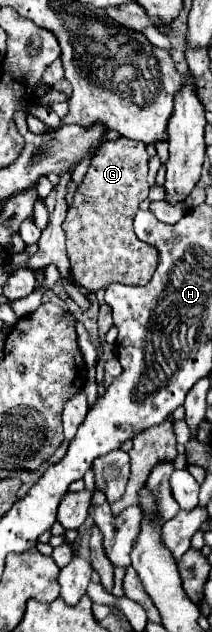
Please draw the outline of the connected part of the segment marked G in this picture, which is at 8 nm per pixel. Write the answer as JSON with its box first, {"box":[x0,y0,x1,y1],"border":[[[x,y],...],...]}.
{"box":[66,138,158,292],"border":[[[120,138],[104,142],[90,160],[90,168],[78,186],[66,222],[66,250],[70,258],[70,276],[86,292],[106,290],[118,282],[128,286],[144,286],[156,266],[158,250],[136,238],[132,220],[140,210],[140,202],[148,198],[148,154],[146,144]]]}

